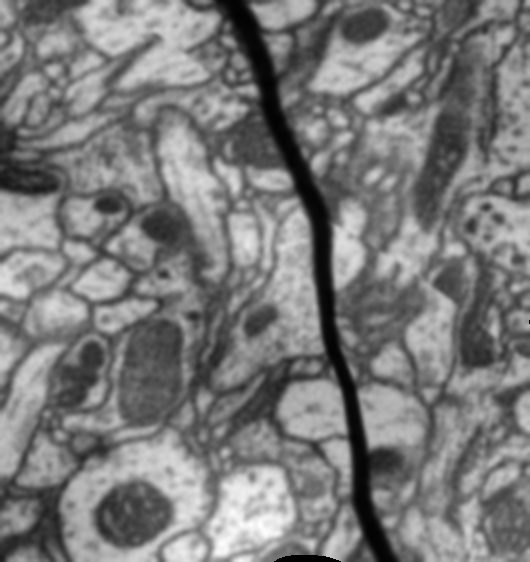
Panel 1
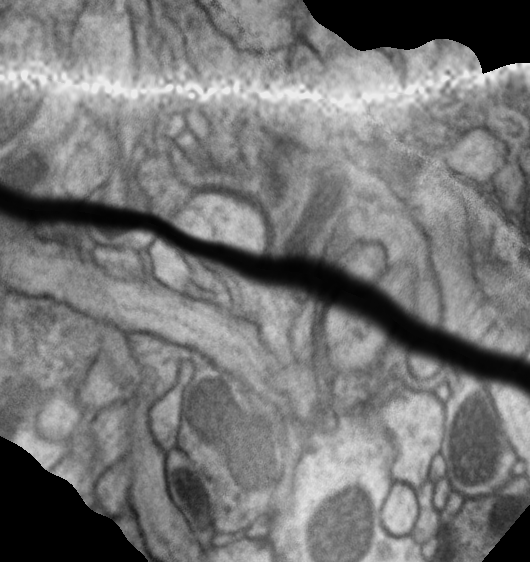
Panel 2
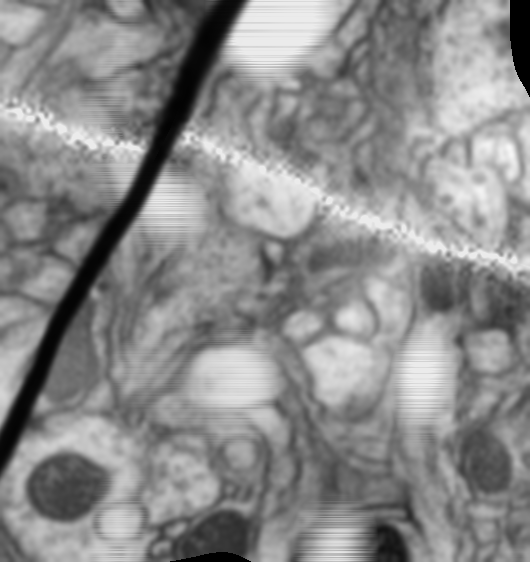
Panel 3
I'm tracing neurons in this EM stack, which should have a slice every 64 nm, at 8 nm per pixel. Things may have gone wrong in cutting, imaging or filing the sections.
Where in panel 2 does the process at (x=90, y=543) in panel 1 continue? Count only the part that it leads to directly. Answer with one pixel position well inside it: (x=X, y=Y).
(x=330, y=532)

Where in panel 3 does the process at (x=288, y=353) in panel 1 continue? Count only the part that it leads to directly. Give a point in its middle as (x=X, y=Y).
(x=219, y=263)

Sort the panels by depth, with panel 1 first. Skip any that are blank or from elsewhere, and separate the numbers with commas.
1, 3, 2

